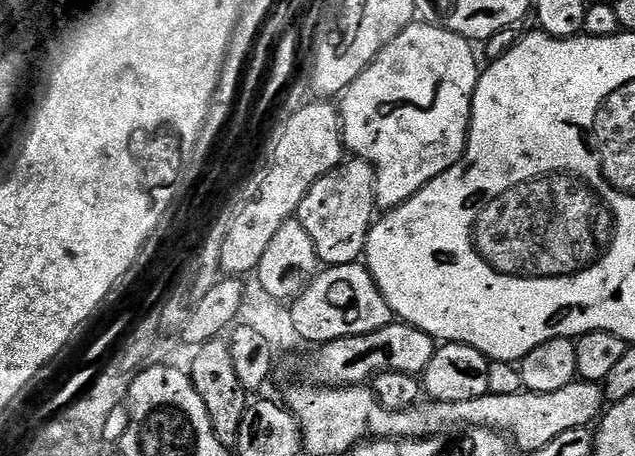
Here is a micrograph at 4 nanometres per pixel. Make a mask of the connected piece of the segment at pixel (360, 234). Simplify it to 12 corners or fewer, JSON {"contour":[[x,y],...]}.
{"contour":[[329,171],[295,216],[325,267],[357,263],[374,222],[373,171]]}

